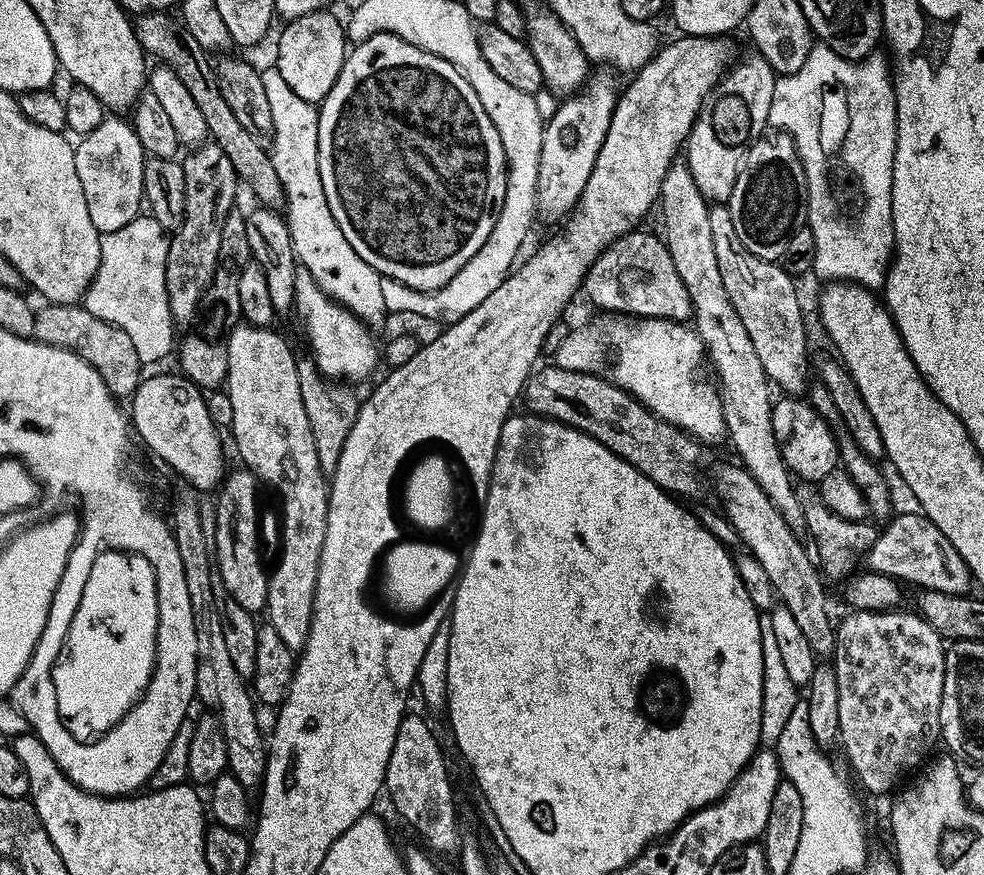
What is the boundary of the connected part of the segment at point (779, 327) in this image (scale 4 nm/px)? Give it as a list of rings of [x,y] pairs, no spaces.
[[[716,202],[709,207],[708,217],[710,218],[710,234],[714,238],[714,258],[718,258],[718,270],[722,274],[722,286],[726,286],[726,294],[730,298],[730,302],[734,306],[734,310],[738,310],[738,318],[742,318],[742,326],[746,326],[746,334],[750,334],[750,342],[754,342],[754,351],[758,353],[758,358],[762,358],[762,370],[766,370],[769,381],[773,385],[776,384],[780,388],[789,388],[789,393],[800,394],[804,387],[808,384],[808,360],[804,355],[808,352],[808,332],[804,329],[804,312],[800,309],[800,296],[796,293],[796,284],[788,277],[788,272],[774,260],[763,260],[754,254],[750,254],[750,250],[746,250],[746,246],[742,246],[742,238],[738,238],[738,230],[734,230],[734,218],[730,214],[727,203]]]

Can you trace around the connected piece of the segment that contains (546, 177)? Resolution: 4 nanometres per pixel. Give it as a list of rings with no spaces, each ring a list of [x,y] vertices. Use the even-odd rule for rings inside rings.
[[[593,71],[585,80],[579,92],[567,97],[564,104],[551,117],[547,117],[542,134],[542,158],[538,162],[538,190],[536,191],[536,214],[542,221],[556,220],[575,209],[584,192],[586,182],[590,178],[590,170],[594,170],[594,162],[598,158],[598,150],[602,150],[602,142],[606,142],[606,130],[610,130],[610,118],[616,109],[618,88],[613,73]]]

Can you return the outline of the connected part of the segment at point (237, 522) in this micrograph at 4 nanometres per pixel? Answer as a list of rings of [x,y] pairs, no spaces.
[[[237,466],[229,471],[219,485],[220,497],[216,500],[216,536],[214,532],[214,564],[218,569],[218,580],[228,591],[231,599],[244,607],[246,611],[256,614],[265,607],[268,599],[268,577],[269,573],[264,572],[264,564],[260,561],[260,548],[256,545],[256,487],[258,481],[247,468]]]

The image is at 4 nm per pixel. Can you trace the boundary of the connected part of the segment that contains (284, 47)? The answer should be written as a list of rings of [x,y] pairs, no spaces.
[[[332,10],[311,12],[297,20],[287,21],[280,32],[280,41],[276,44],[276,60],[274,66],[282,74],[284,80],[292,81],[294,94],[306,102],[319,105],[330,94],[334,82],[338,82],[338,74],[346,59],[346,28]]]

